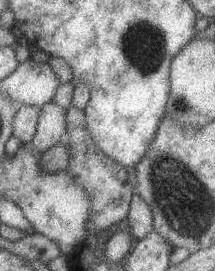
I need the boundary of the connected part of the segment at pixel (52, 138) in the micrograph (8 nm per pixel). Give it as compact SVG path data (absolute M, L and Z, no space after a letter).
M52 100L40 109L36 135L28 144L40 153L44 153L50 146L61 142L67 133L67 108Z

